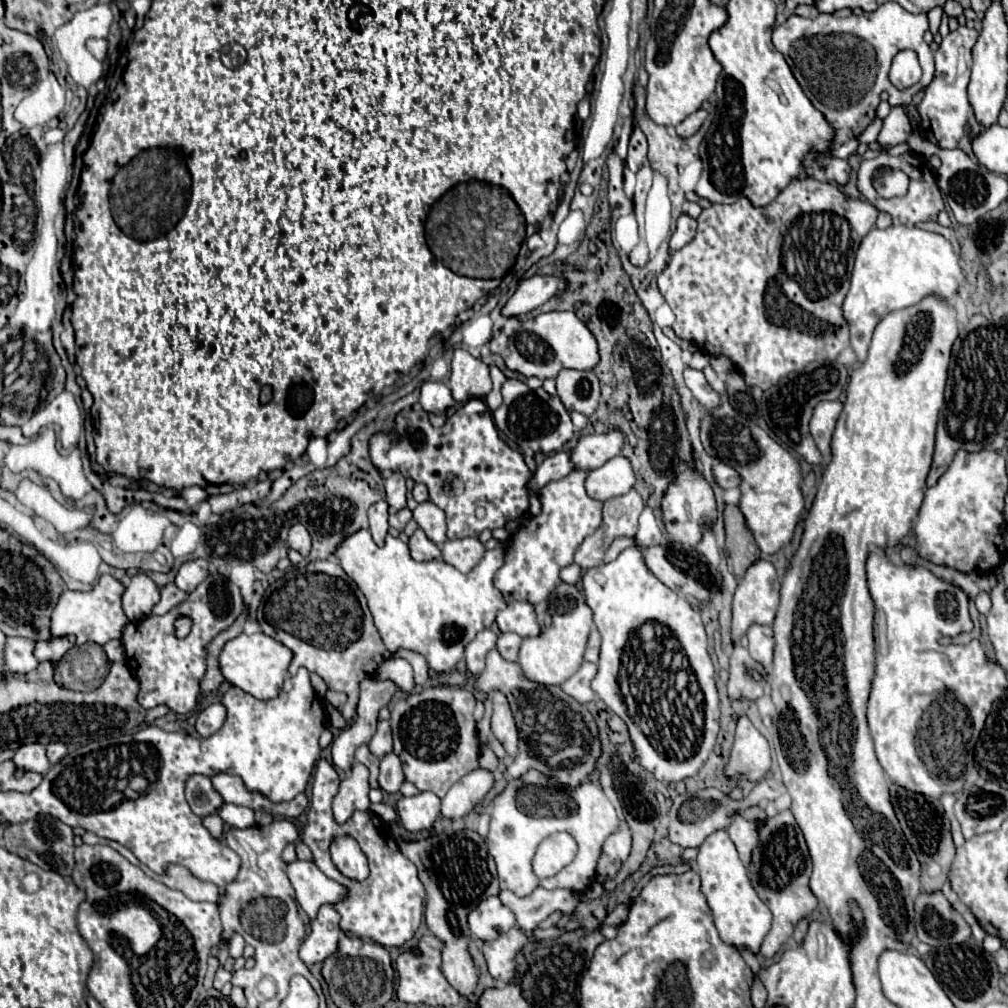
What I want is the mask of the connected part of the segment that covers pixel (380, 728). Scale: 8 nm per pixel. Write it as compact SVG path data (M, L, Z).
M381 721L381 723L377 725L377 733L375 733L373 739L369 741L369 751L371 751L373 755L377 755L379 759L393 751L393 741L391 741L391 727L389 727L389 721Z

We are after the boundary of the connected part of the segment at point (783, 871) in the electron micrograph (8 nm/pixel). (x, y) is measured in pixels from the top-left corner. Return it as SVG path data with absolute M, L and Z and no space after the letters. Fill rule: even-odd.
M783 811L773 819L761 823L757 855L759 855L759 863L749 863L747 871L753 889L773 913L773 925L759 949L765 959L771 959L793 935L795 925L817 907L817 897L809 889L809 877L811 877L809 849L791 811Z

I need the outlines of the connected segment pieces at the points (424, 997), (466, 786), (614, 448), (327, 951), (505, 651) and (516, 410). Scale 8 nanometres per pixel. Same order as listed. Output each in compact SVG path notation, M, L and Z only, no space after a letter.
M437 939L419 943L415 951L403 951L395 961L395 969L397 969L397 997L403 1003L451 1007L457 1005L457 1001L461 999L461 995L447 983L445 975L441 973L441 943Z
M485 769L471 771L459 783L455 783L441 801L441 817L451 821L463 819L475 809L475 805L487 795L491 787L493 787L491 771Z
M609 431L601 435L585 435L579 439L577 447L573 449L573 461L579 469L597 469L605 465L609 459L621 453L623 437L621 431Z
M323 905L317 919L311 923L311 935L301 945L301 959L307 967L313 963L323 963L329 955L337 951L339 943L339 913L331 905Z
M501 633L499 635L497 649L507 661L517 661L519 647L521 647L521 637L519 635L515 635L515 633Z
M507 379L503 385L503 403L499 409L493 411L493 421L499 425L499 431L505 433L505 437L515 443L519 449L531 449L533 453L553 453L563 449L563 445L573 437L575 427L571 423L571 417L563 403L557 399L557 405L553 405L553 397L545 389L529 389L519 379Z

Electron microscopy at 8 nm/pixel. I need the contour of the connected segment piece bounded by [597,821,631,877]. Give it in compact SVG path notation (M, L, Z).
M621 821L619 829L613 835L609 835L603 845L603 853L599 857L597 871L613 877L619 871L621 863L629 857L629 851L631 851L631 833L629 833L627 823Z

